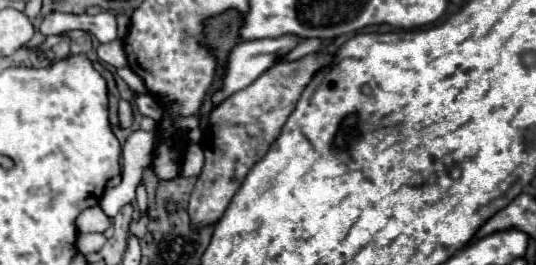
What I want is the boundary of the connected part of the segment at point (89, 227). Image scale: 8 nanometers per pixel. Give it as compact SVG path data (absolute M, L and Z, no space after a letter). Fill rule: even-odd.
M99 206L85 208L77 218L79 232L105 232L111 226L111 218L103 214Z

